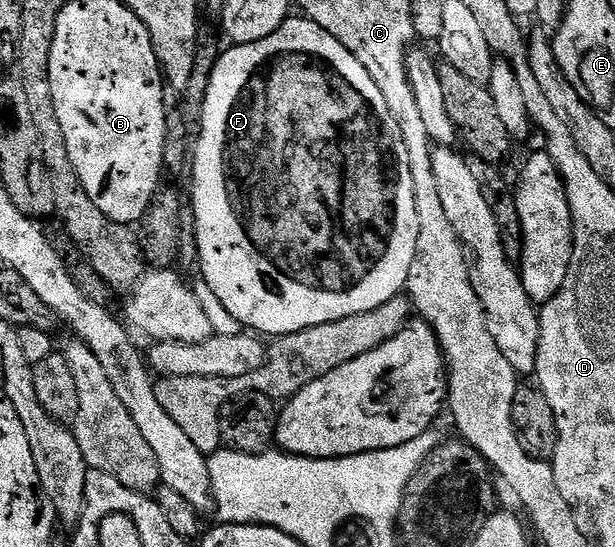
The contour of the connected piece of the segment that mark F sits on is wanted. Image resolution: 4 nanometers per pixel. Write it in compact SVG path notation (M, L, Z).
M288 18L272 34L268 34L268 38L264 38L260 42L235 44L227 47L227 52L225 49L219 55L214 64L214 72L210 76L208 94L204 102L202 126L196 137L196 147L192 153L192 172L194 168L192 187L195 202L196 234L198 235L197 263L200 267L202 266L201 279L212 290L212 294L216 294L216 298L220 298L224 310L228 310L228 314L232 314L232 318L236 318L236 322L242 324L243 329L254 334L261 334L263 337L270 336L269 338L287 336L305 328L336 322L340 318L348 318L352 314L364 314L368 310L376 310L376 306L384 306L384 302L388 302L405 289L408 274L412 270L412 258L416 258L416 238L418 237L416 202L412 190L412 170L408 170L408 150L404 146L400 126L392 118L392 114L388 110L388 102L384 102L384 94L380 94L380 86L376 86L376 82L372 82L372 74L368 74L368 70L364 70L364 66L360 66L360 62L355 56L344 46L340 46L340 42L336 42L336 38L332 38L332 34L328 34L328 30L324 30L316 22L305 18L294 19Z

